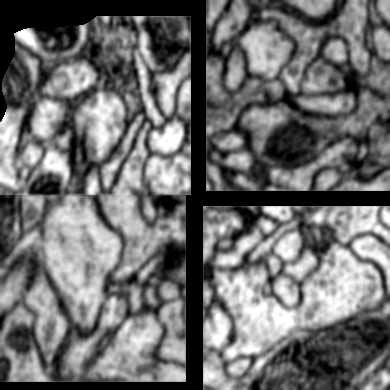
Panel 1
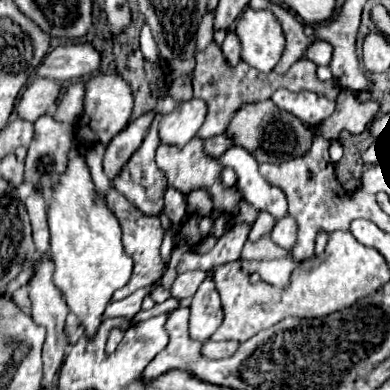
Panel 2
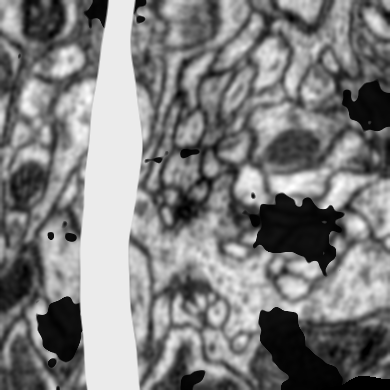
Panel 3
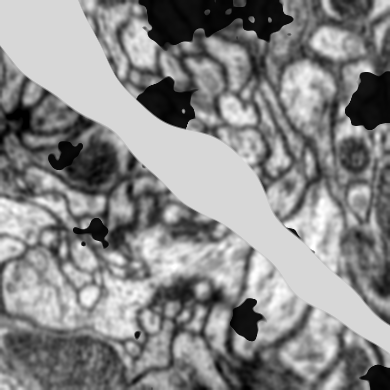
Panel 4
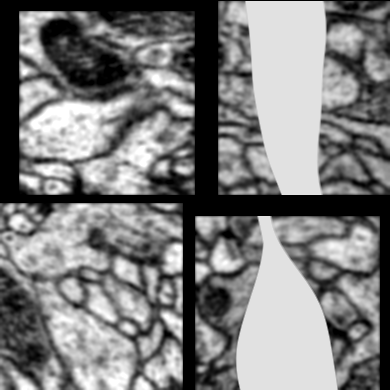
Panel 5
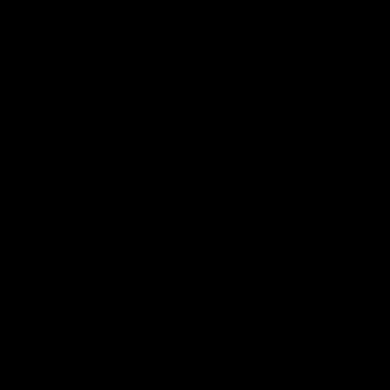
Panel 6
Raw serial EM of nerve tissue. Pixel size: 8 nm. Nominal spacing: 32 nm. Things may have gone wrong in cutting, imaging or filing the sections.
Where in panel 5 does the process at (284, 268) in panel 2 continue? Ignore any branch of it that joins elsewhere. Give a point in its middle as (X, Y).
(70, 290)

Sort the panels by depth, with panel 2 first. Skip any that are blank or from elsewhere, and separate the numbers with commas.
2, 1, 4, 3, 5

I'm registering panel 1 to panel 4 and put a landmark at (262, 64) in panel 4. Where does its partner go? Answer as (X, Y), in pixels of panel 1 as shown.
(142, 91)

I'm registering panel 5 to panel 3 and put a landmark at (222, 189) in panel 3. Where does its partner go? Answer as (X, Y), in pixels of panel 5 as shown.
(173, 228)

